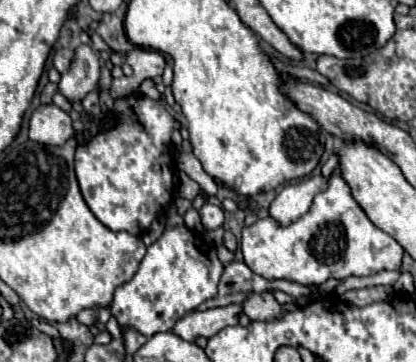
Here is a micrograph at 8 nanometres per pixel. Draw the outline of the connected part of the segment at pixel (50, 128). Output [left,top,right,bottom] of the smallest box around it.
[29,104,75,146]

